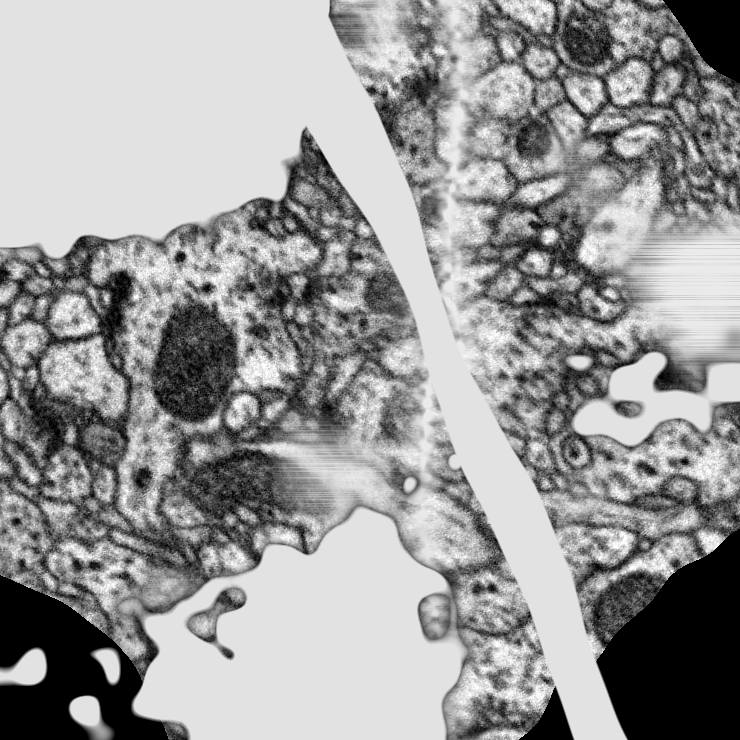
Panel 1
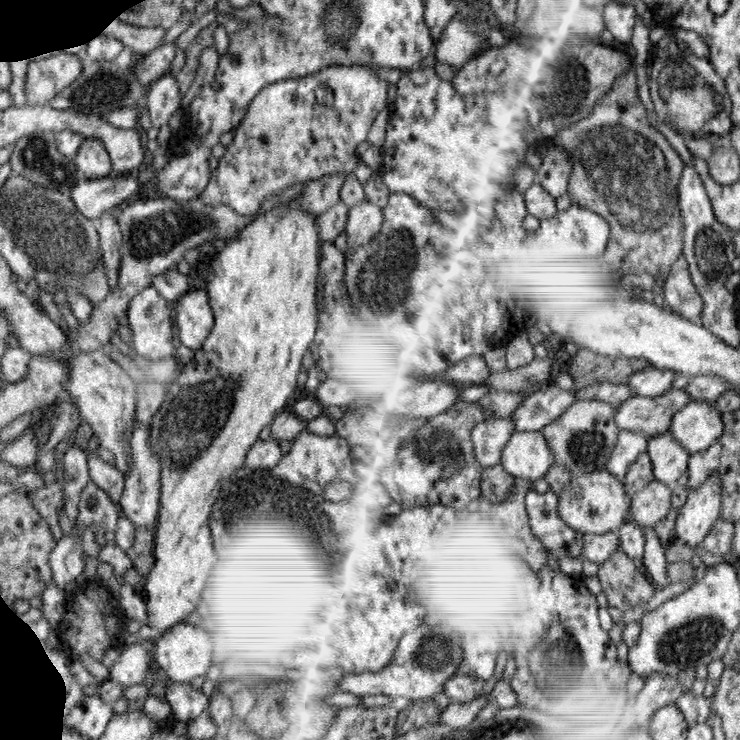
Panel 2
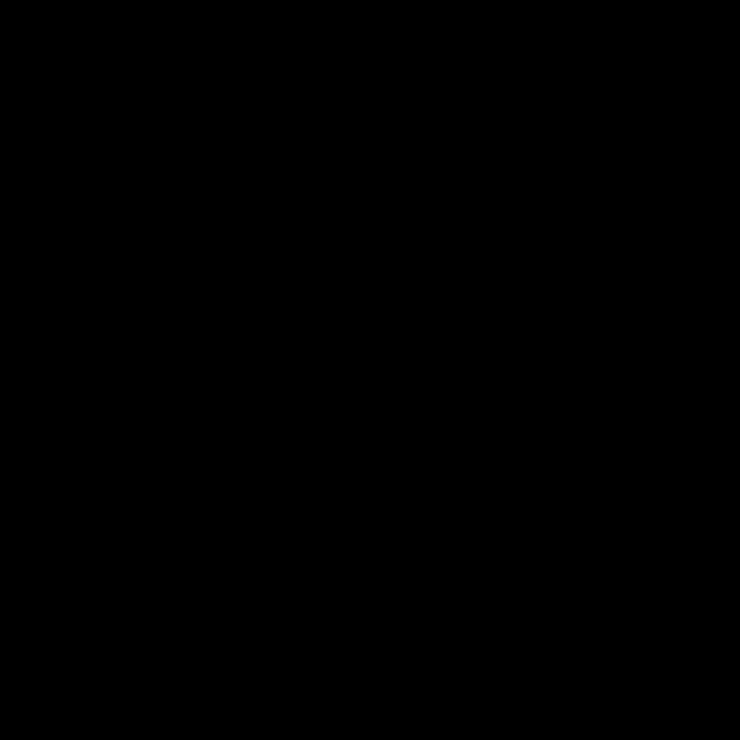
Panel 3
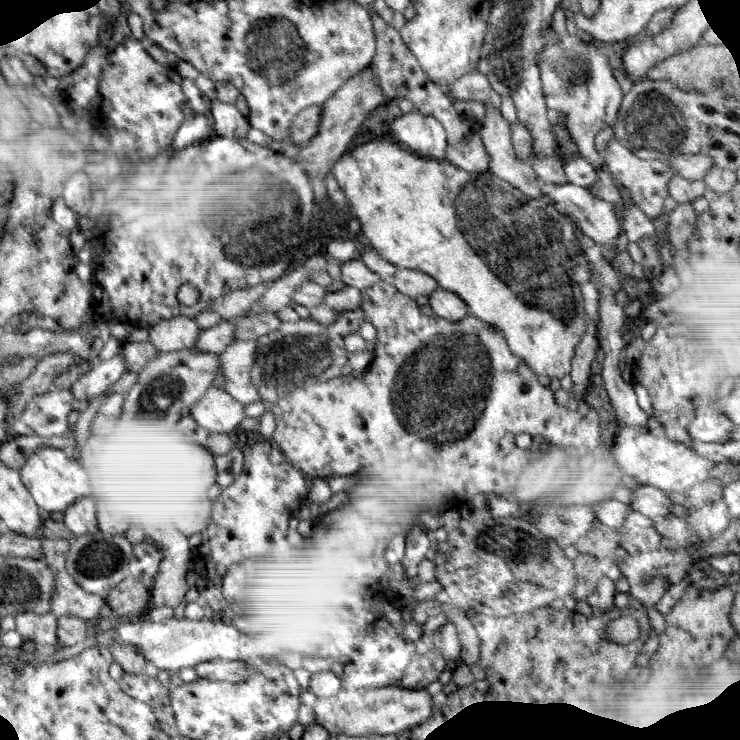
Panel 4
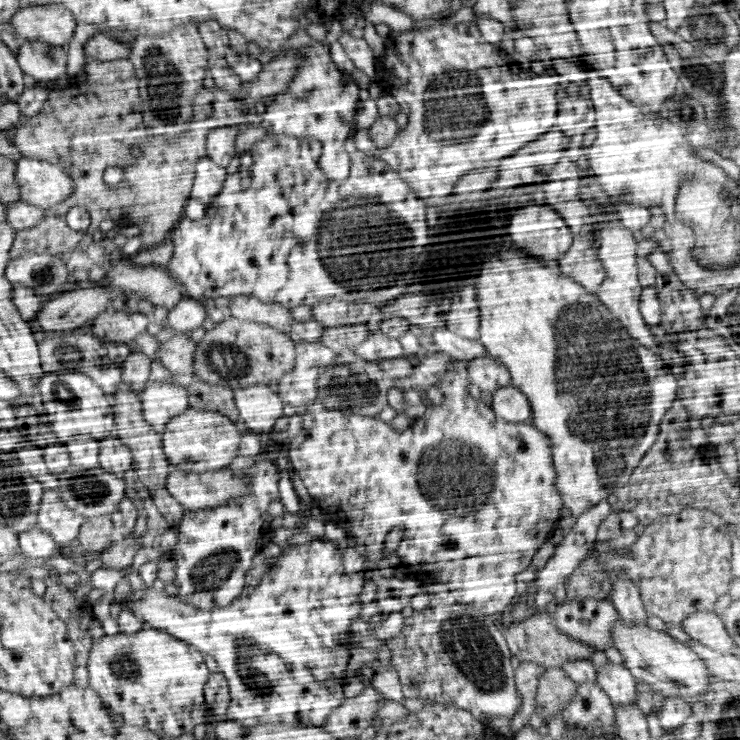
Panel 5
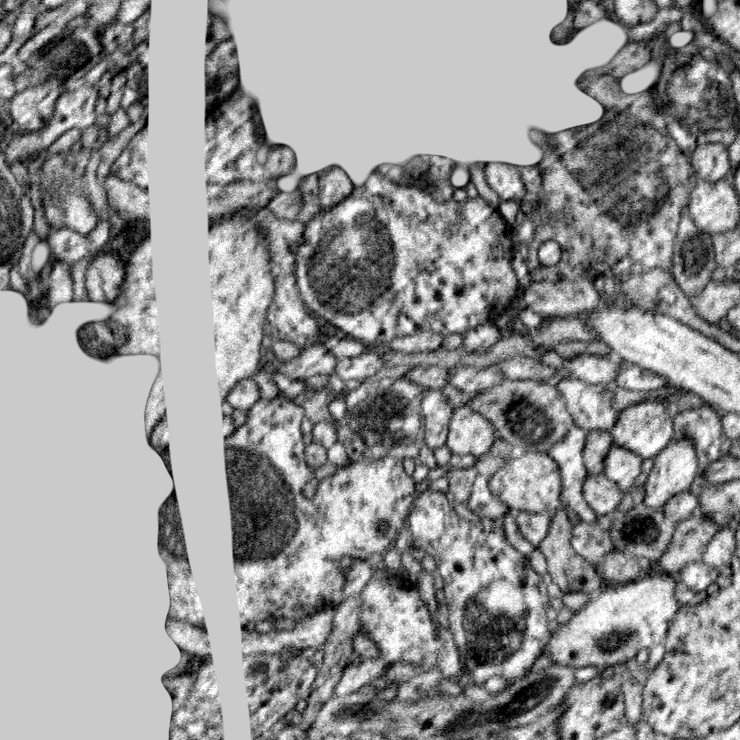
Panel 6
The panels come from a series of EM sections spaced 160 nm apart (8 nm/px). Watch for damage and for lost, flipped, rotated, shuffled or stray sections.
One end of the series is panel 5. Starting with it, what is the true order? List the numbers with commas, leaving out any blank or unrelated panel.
5, 4, 6, 2, 1

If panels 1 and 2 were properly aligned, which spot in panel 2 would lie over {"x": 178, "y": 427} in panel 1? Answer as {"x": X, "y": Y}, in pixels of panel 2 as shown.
{"x": 209, "y": 485}

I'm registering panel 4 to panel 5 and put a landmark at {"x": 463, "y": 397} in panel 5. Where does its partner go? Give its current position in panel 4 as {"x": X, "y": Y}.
{"x": 410, "y": 316}

